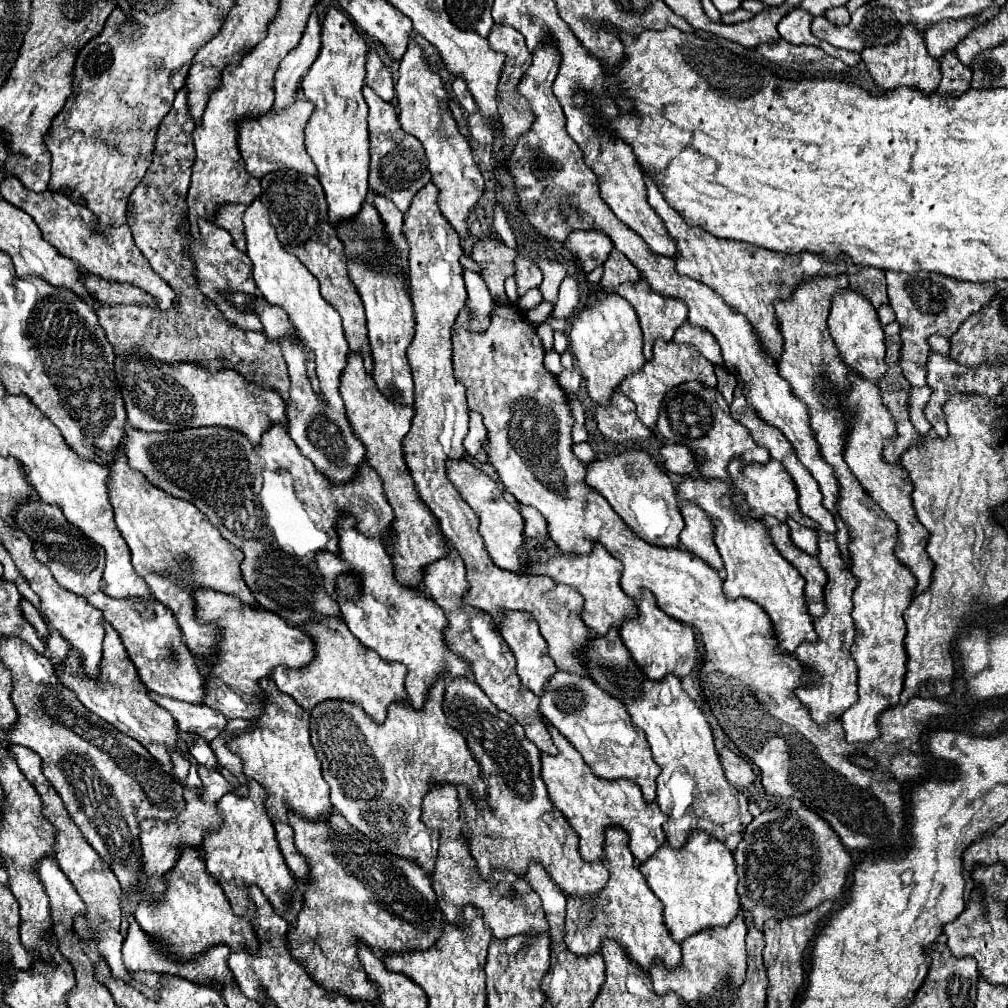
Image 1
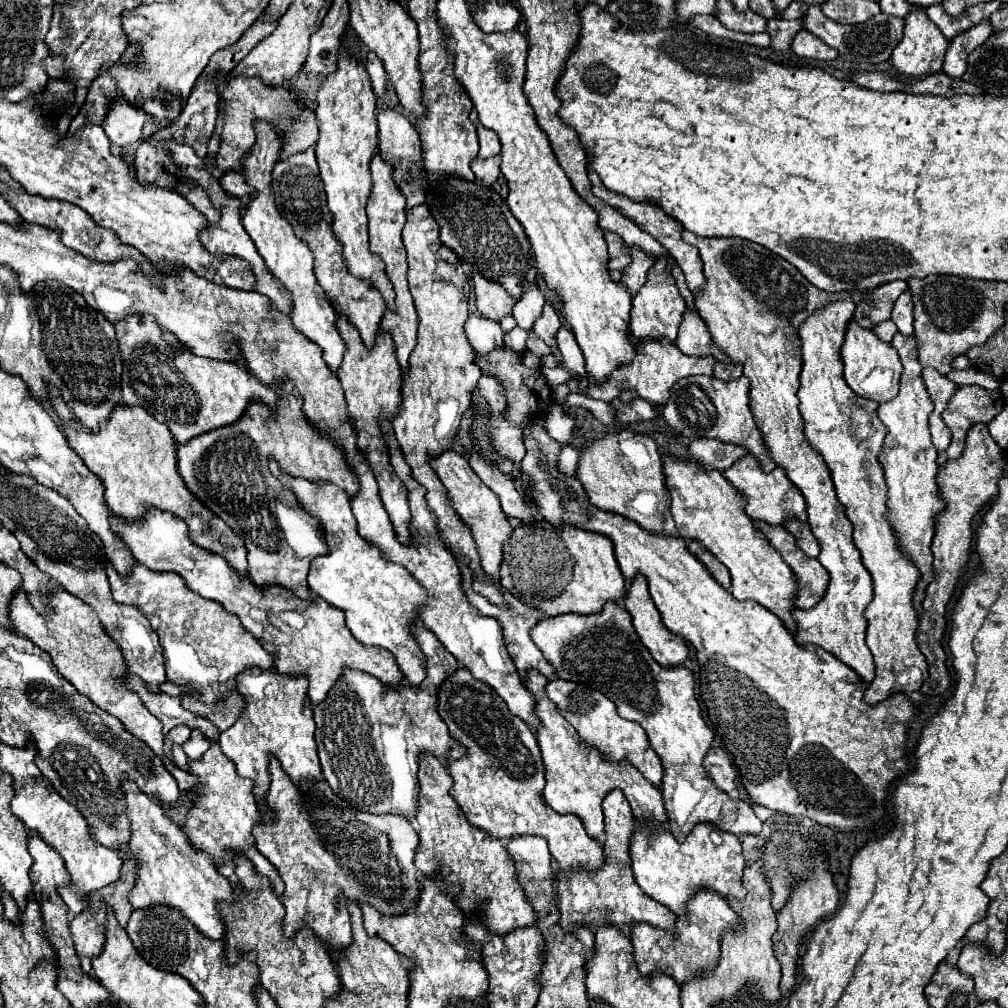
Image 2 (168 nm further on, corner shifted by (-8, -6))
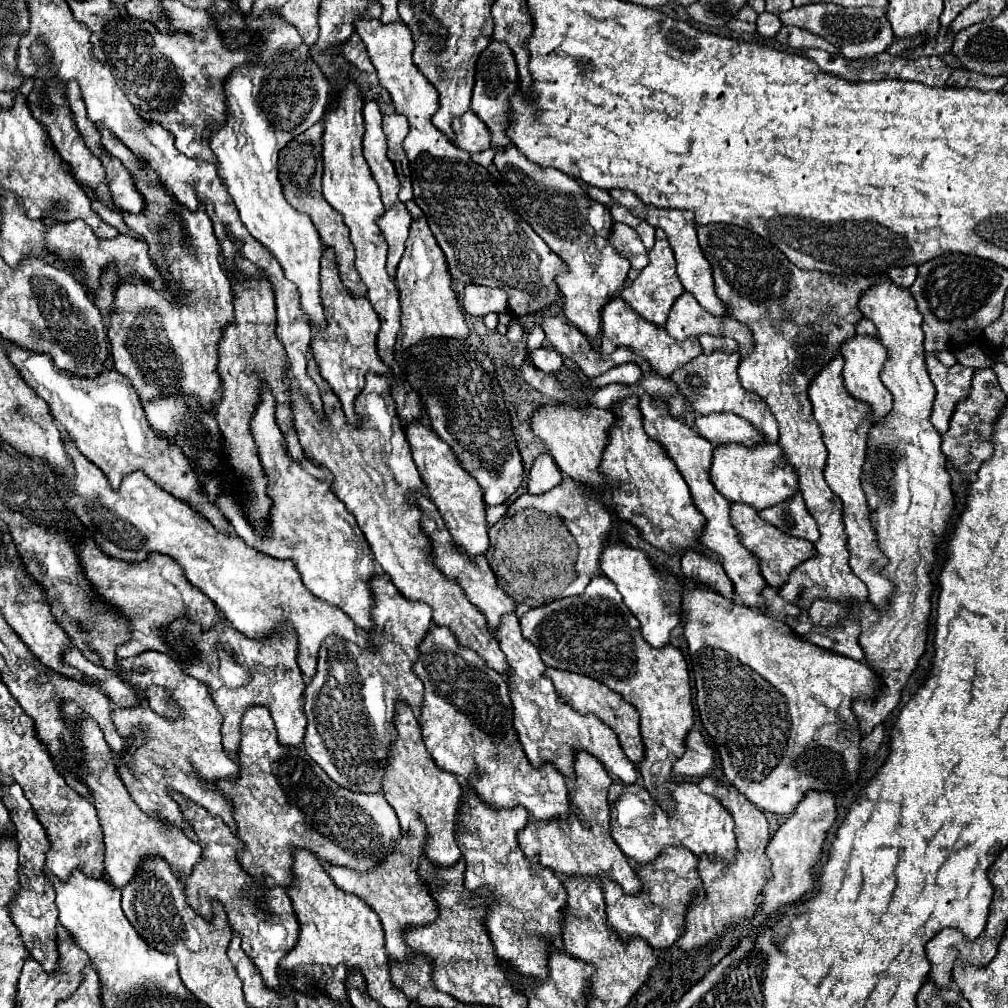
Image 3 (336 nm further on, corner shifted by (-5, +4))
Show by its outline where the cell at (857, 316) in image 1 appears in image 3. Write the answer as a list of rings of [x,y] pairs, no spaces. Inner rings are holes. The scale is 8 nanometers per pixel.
[[[854,336],[852,340],[848,340],[842,346],[842,358],[844,358],[844,370],[842,370],[842,380],[846,390],[856,398],[862,400],[870,406],[870,422],[876,424],[880,422],[882,416],[886,416],[886,412],[890,412],[892,408],[892,394],[890,390],[882,384],[880,380],[880,370],[886,362],[886,348],[880,344],[878,338],[870,338],[870,336]]]

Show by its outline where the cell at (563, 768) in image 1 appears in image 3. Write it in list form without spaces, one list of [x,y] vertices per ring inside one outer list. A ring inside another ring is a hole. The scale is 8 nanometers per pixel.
[[[516,610],[502,616],[500,626],[494,630],[494,638],[500,644],[500,650],[506,654],[510,670],[506,672],[506,682],[512,700],[512,724],[518,732],[518,740],[534,768],[540,768],[544,762],[554,764],[564,776],[574,776],[574,750],[586,750],[598,758],[606,770],[616,774],[624,784],[634,784],[638,770],[634,762],[622,752],[616,734],[594,714],[580,714],[570,708],[556,692],[556,686],[544,678],[544,662],[534,644],[530,644],[518,626]]]

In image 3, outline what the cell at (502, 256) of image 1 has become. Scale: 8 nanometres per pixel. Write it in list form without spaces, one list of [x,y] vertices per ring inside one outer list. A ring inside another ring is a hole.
[[[470,284],[464,290],[462,306],[472,316],[486,316],[490,312],[504,312],[506,304],[508,304],[508,296],[504,290],[476,286],[476,284]]]

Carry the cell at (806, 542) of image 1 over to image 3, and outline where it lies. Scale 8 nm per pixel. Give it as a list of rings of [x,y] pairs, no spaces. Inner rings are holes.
[[[796,492],[794,496],[790,496],[790,500],[784,500],[782,504],[764,508],[758,514],[762,520],[766,520],[768,524],[774,524],[776,528],[780,528],[790,536],[804,538],[808,542],[816,542],[820,536],[816,528],[816,520],[806,510],[806,504],[800,492]]]

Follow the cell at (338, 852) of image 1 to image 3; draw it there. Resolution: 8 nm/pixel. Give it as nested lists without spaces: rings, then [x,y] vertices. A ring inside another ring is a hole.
[[[264,706],[248,708],[242,716],[242,740],[236,754],[240,774],[236,780],[220,780],[212,784],[216,792],[232,800],[236,836],[242,840],[244,850],[238,850],[240,864],[252,874],[266,874],[270,884],[288,886],[292,882],[292,848],[306,848],[324,862],[348,866],[358,872],[374,868],[384,858],[400,836],[396,812],[390,808],[382,794],[350,792],[328,778],[328,774],[308,756],[304,748],[284,748],[278,744],[276,728],[270,712]]]

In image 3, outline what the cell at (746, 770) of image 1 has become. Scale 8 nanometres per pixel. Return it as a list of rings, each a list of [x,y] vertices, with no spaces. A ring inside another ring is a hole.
[[[690,730],[686,736],[686,752],[674,762],[674,774],[702,778],[708,776],[714,768],[714,748],[698,730]]]

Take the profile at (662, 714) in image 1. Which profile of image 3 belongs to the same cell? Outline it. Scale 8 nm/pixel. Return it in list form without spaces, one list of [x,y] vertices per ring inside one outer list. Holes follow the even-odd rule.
[[[604,574],[590,580],[582,596],[526,610],[520,616],[520,630],[538,648],[546,666],[586,674],[622,694],[638,710],[644,740],[644,758],[640,762],[644,788],[664,810],[672,808],[668,790],[672,764],[684,754],[686,734],[694,722],[690,676],[682,652],[672,644],[652,648],[642,638],[638,620],[628,612],[622,596]]]

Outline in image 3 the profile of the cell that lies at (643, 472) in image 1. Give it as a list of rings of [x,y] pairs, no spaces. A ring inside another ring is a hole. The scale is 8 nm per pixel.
[[[546,404],[532,414],[532,432],[542,440],[548,454],[558,464],[560,472],[566,476],[580,480],[594,490],[608,490],[602,474],[598,472],[600,458],[606,446],[606,436],[610,426],[616,422],[616,416],[610,410],[602,410],[596,406],[570,406],[570,404]]]

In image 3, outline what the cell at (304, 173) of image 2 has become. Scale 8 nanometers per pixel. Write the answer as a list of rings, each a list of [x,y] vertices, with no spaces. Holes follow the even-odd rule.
[[[316,122],[312,128],[290,140],[282,150],[280,150],[280,182],[284,186],[284,196],[286,200],[300,212],[310,214],[314,226],[320,232],[322,244],[332,246],[336,252],[336,262],[340,266],[340,278],[344,286],[354,294],[354,296],[366,296],[366,286],[362,284],[356,268],[354,268],[354,248],[348,238],[348,228],[342,220],[342,216],[326,202],[326,198],[320,192],[320,180],[322,180],[322,122]]]

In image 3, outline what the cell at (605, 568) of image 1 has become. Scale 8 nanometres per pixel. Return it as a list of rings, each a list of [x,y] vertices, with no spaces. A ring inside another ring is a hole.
[[[564,478],[556,488],[546,494],[530,496],[522,494],[516,498],[506,514],[488,528],[490,548],[486,550],[486,558],[490,562],[492,572],[496,574],[498,586],[516,602],[528,608],[536,608],[548,604],[558,598],[582,594],[594,574],[602,574],[600,570],[600,554],[604,546],[604,538],[610,536],[612,530],[612,514],[606,510],[602,502],[602,492],[586,488],[576,480]],[[574,542],[578,544],[578,558],[574,564]]]

